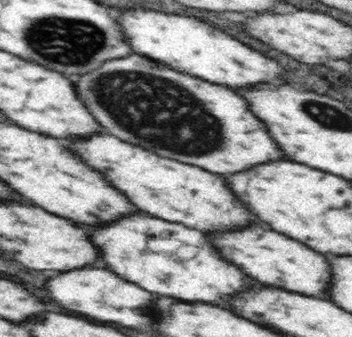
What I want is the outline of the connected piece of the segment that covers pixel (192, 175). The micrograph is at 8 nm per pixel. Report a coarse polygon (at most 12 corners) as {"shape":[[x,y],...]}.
{"shape":[[104,132],[64,140],[136,210],[250,222],[222,178]]}

